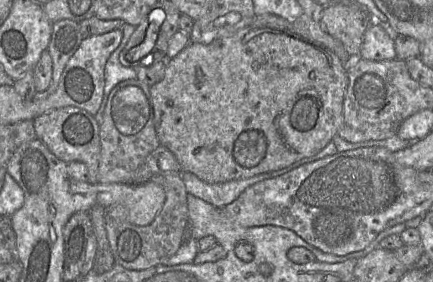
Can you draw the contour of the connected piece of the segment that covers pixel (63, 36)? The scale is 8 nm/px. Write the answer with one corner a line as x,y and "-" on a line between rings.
62,19
52,24
51,37
46,49
52,59
52,78
48,88
45,91
36,92
32,100
47,98
56,90
66,63
82,40
79,22

